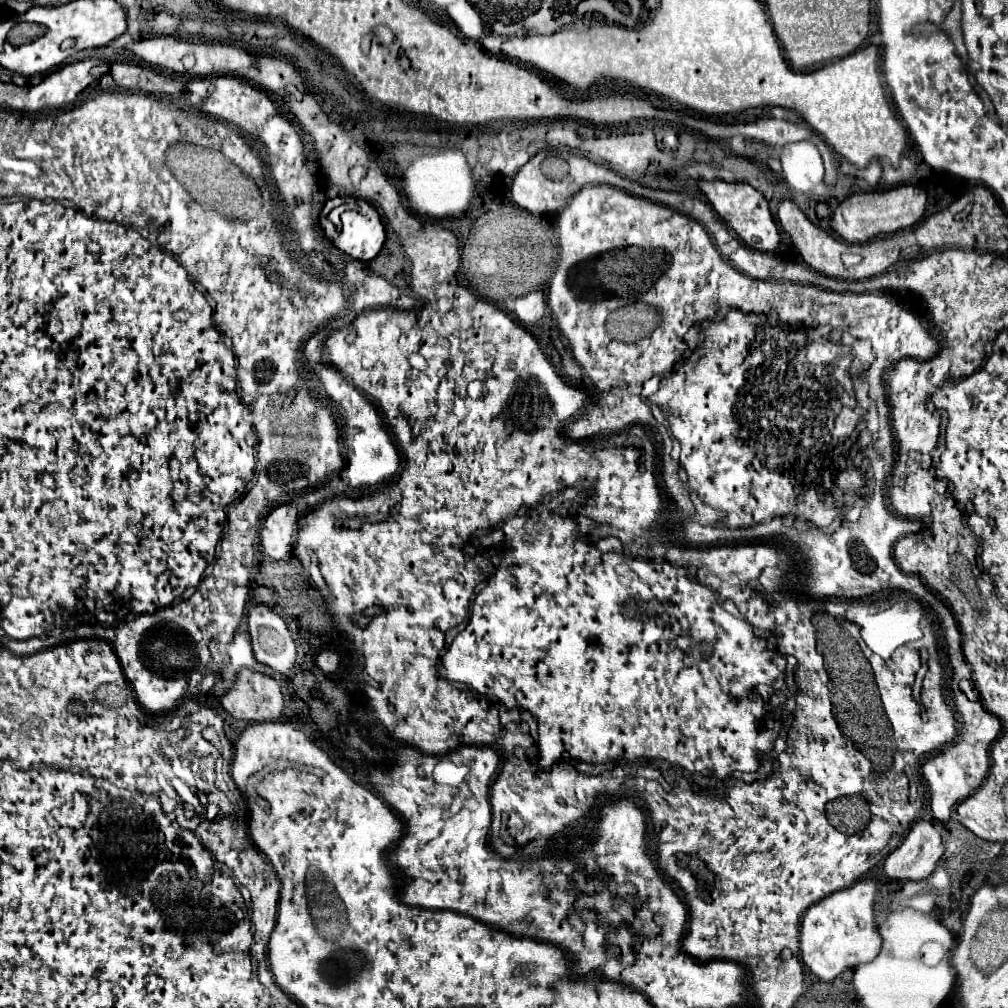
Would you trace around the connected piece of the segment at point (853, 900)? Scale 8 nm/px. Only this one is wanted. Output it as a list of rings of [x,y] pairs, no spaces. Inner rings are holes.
[[[860,880],[850,888],[826,896],[806,910],[800,926],[800,952],[804,964],[820,980],[830,982],[846,968],[854,968],[872,960],[880,950],[882,938],[874,924],[874,898],[876,882]]]

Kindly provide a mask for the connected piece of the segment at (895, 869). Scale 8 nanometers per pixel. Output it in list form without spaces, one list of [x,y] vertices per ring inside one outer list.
[[[918,820],[902,844],[884,860],[884,874],[894,880],[924,880],[934,872],[944,850],[934,824]]]

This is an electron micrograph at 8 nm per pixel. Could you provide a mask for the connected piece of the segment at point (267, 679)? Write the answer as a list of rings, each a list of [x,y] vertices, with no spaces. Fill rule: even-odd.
[[[240,670],[232,688],[218,698],[220,706],[236,720],[246,722],[274,722],[282,717],[284,697],[278,682],[272,676]]]

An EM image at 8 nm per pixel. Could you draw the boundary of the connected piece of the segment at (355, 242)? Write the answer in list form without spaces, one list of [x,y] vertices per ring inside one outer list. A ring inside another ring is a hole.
[[[336,196],[336,198],[330,198],[330,200],[322,206],[322,210],[320,210],[320,220],[318,220],[318,222],[320,222],[320,228],[324,230],[326,238],[334,244],[336,250],[340,250],[342,254],[346,254],[346,256],[350,256],[350,258],[354,258],[354,260],[368,262],[368,260],[376,258],[376,254],[380,252],[382,244],[386,242],[386,232],[384,232],[384,224],[382,224],[382,220],[380,220],[380,214],[378,214],[376,208],[374,208],[372,204],[368,204],[366,200],[352,200],[352,202],[358,206],[358,210],[348,210],[342,214],[342,234],[336,234],[336,232],[334,232],[334,226],[326,220],[326,214],[328,214],[334,206],[340,206],[340,204],[344,204],[344,202],[350,202],[350,200]]]

